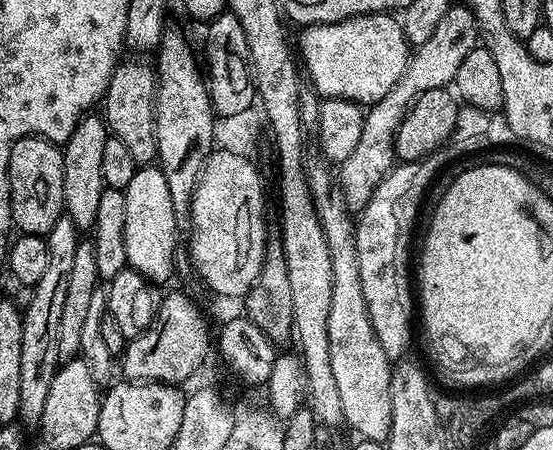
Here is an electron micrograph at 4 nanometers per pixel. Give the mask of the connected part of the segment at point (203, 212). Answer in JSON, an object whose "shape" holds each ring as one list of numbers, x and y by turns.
{"shape":[[213,149,192,193,190,207,192,235,188,238,188,254,192,257,192,266,214,293,236,300,243,299,252,287,264,259,264,190,260,187,260,174,252,162,242,155]]}

